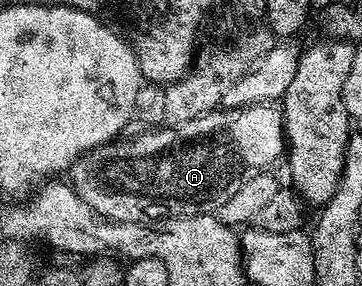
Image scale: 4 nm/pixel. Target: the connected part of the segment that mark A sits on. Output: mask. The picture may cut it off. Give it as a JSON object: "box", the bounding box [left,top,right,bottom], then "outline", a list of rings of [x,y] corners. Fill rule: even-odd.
{"box":[71,102,287,222],"outline":[[[264,102],[255,104],[254,106],[244,106],[238,110],[228,108],[218,108],[212,110],[210,114],[199,116],[195,120],[187,120],[176,124],[165,124],[162,130],[149,130],[146,134],[137,134],[133,138],[133,142],[121,142],[122,140],[114,140],[106,144],[106,146],[96,146],[90,150],[88,154],[81,155],[71,167],[71,185],[77,197],[83,200],[83,204],[87,205],[95,211],[99,216],[108,218],[111,222],[162,222],[164,218],[186,218],[187,216],[199,216],[200,214],[213,214],[223,204],[227,204],[227,200],[231,200],[231,196],[235,196],[235,192],[239,192],[239,188],[243,188],[243,184],[247,184],[247,180],[251,180],[251,176],[259,176],[266,173],[277,161],[282,161],[283,155],[287,150],[285,141],[285,116],[282,107],[277,104],[266,105]]]}

